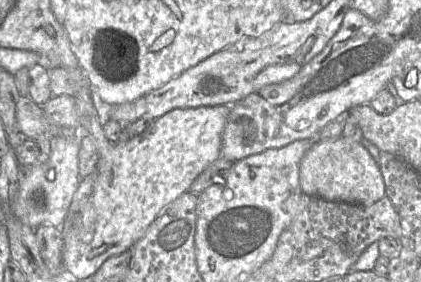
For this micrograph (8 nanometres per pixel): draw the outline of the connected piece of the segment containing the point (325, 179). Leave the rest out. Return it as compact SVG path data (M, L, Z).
M342 137L316 143L304 155L299 169L304 194L326 201L371 206L385 196L385 184L379 164L361 142Z

